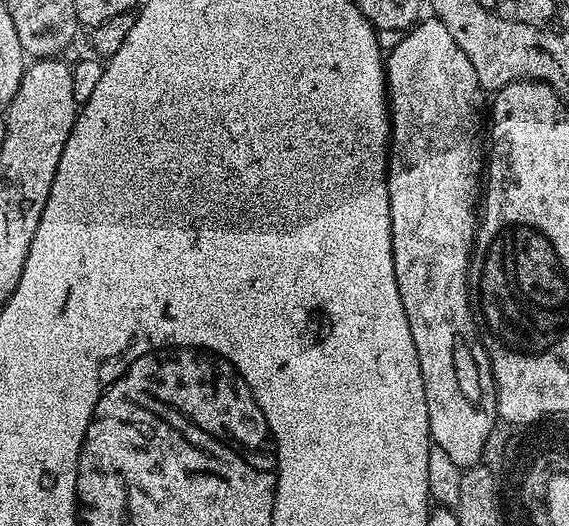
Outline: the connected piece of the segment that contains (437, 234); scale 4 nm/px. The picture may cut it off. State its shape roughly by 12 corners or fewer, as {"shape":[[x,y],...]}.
{"shape":[[436,16],[384,59],[395,284],[432,445],[478,465],[483,91]]}

